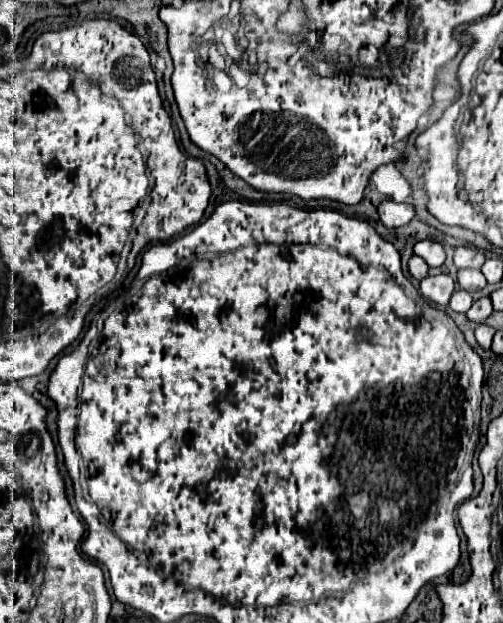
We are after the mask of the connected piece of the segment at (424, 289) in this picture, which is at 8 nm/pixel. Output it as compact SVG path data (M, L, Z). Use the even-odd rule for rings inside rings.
M439 274L439 276L427 276L423 282L421 282L421 294L439 304L439 306L447 306L449 304L449 298L455 290L455 280L447 274Z

